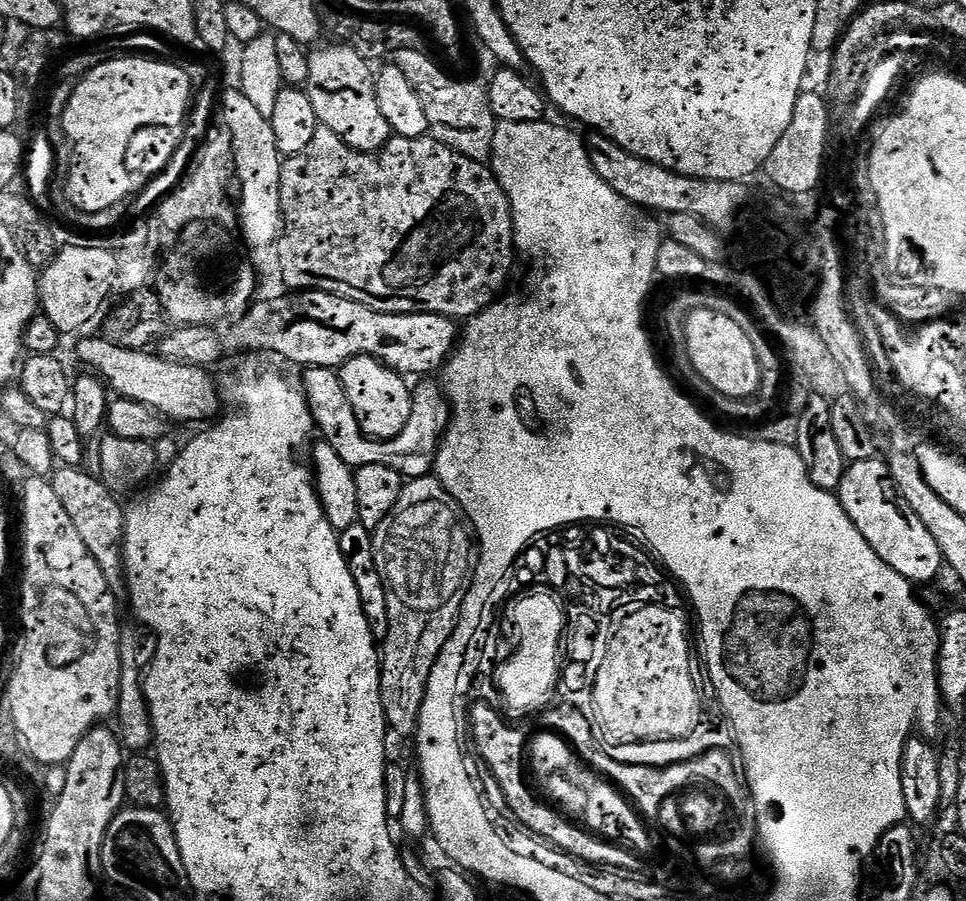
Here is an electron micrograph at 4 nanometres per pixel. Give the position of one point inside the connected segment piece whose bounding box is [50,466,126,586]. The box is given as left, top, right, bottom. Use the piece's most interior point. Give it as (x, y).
(95, 510)

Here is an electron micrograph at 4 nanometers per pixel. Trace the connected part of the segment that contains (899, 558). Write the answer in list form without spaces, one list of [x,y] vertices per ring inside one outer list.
[[[883,459],[858,460],[849,463],[844,469],[844,477],[838,489],[838,499],[846,510],[850,522],[866,538],[866,542],[902,578],[911,580],[913,585],[921,586],[927,582],[935,581],[942,565],[944,556],[938,550],[938,542],[922,526],[922,518],[910,510],[910,506],[902,498],[902,494],[896,489],[896,483],[892,477],[887,463]]]

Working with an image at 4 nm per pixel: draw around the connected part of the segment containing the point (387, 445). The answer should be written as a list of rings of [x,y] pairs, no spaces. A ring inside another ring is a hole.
[[[309,368],[303,373],[303,391],[312,408],[315,427],[322,435],[323,443],[338,450],[338,458],[352,469],[362,466],[390,466],[398,470],[405,478],[424,478],[433,471],[436,462],[436,450],[444,439],[450,419],[450,405],[442,395],[441,389],[432,382],[420,382],[415,385],[412,397],[412,413],[406,426],[392,440],[374,440],[365,436],[360,429],[358,418],[346,398],[339,375],[331,368]]]

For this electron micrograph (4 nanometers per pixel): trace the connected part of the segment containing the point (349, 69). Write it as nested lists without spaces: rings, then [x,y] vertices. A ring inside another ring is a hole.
[[[335,47],[312,52],[308,57],[309,78],[306,91],[310,106],[314,106],[314,114],[321,125],[334,130],[334,134],[338,134],[338,138],[342,138],[342,142],[349,144],[354,151],[379,153],[394,133],[386,118],[382,118],[382,110],[378,108],[373,65],[363,60],[350,47]]]

